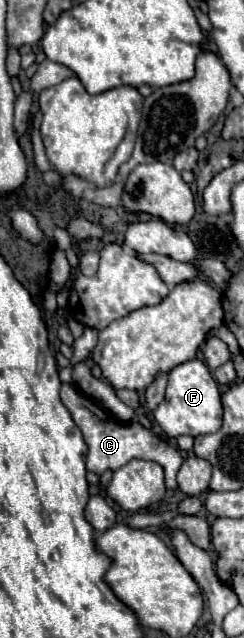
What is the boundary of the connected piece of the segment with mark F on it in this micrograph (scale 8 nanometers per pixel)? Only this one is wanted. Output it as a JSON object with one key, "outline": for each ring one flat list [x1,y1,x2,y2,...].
{"outline":[[201,360,183,362,169,372,165,400,163,404,159,404,159,408,153,414,161,430,173,438,183,436,183,434,195,438,199,434,217,432,221,428,221,418,223,418,219,384,215,382,209,368]]}

